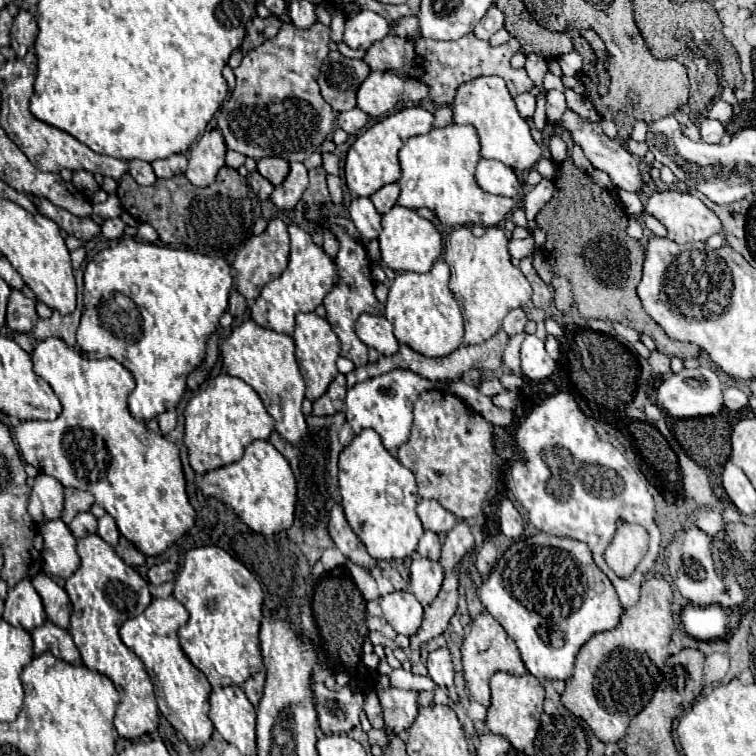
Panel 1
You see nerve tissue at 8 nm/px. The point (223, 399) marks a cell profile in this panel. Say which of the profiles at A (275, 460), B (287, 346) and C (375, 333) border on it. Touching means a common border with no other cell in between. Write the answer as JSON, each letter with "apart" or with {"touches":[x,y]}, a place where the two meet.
{"A":{"touches":[236,460]},"B":{"touches":[257,394]},"C":"apart"}

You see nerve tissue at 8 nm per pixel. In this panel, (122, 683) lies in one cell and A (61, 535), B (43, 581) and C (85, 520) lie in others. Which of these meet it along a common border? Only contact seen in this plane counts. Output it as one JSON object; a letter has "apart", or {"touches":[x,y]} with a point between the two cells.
{"A":{"touches":[79,558]},"B":{"touches":[70,603]},"C":{"touches":[86,534]}}

